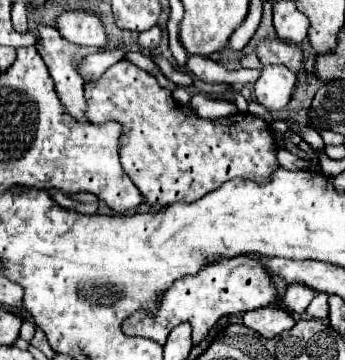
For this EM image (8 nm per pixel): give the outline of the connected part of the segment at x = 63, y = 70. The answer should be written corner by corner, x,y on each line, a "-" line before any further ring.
38,25
34,27
34,33
38,37
38,43
36,43
36,49
40,53
40,57
44,59
46,67
48,67
48,73
54,81
54,89
56,89
56,95
62,103
62,107
66,109
68,115
72,115
78,123
90,123
88,117
86,117
86,99
84,99
84,79
80,77
80,73
72,67
72,59
74,57
84,57
84,55
90,55
90,47
80,47
80,45
74,45
66,39
62,39
62,35
58,35
58,31
54,31
54,27
48,27
48,25

